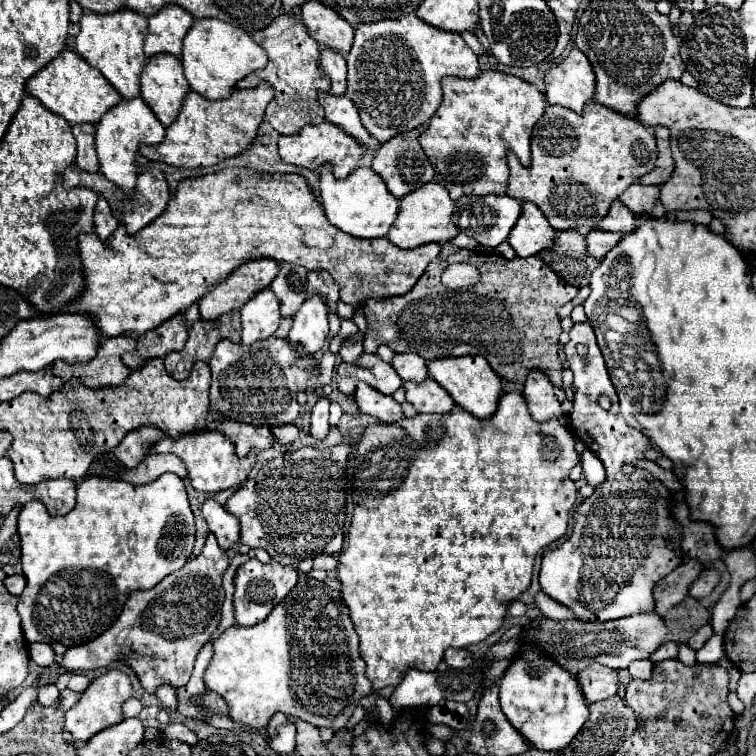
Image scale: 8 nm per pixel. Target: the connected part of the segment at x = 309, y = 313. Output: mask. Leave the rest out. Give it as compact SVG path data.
M309 297L293 317L293 327L287 335L289 341L301 343L303 351L315 355L327 341L329 323L327 309L319 297Z

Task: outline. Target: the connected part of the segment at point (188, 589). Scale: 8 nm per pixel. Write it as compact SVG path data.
M209 533L203 551L195 559L189 559L179 571L169 573L153 589L133 591L115 625L85 645L67 647L63 661L57 667L63 673L89 671L105 667L125 655L145 691L153 693L161 683L183 687L191 677L199 649L213 637L219 625L225 597L221 575L227 565L229 557L225 549L221 549L213 533Z

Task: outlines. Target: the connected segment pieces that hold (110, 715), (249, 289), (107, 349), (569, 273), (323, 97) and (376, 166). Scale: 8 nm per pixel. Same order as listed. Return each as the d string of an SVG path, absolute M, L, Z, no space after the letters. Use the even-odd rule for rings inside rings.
M107 671L101 677L97 677L87 691L81 695L81 699L65 713L65 727L67 731L73 735L73 739L83 739L89 741L93 735L97 735L99 731L117 725L123 721L123 713L121 713L121 705L123 701L127 701L131 697L131 681L123 671Z
M249 259L239 265L223 283L199 301L201 319L217 319L223 313L241 309L249 297L271 285L279 263L271 259Z
M129 335L103 339L97 355L91 361L79 363L79 365L55 361L53 373L59 375L63 381L69 381L69 379L77 377L89 387L119 385L131 373L131 369L121 361L121 353L133 351L133 349L135 349L135 341Z
M577 229L557 231L553 247L543 249L537 257L573 287L589 285L589 277L597 267L597 259L587 257L585 237Z
M319 93L317 95L321 107L325 109L325 119L345 129L349 135L357 137L367 149L377 149L377 141L365 133L365 127L359 121L359 113L353 105L353 101L347 95L333 95L333 93Z
M421 125L421 127L413 129L413 131L407 131L407 133L401 133L401 135L391 137L389 141L385 141L385 143L377 149L377 155L373 157L373 167L371 167L371 169L373 169L377 175L381 175L381 179L383 179L385 185L387 185L387 189L389 189L397 199L401 199L403 195L411 193L413 189L425 185L425 183L429 183L429 181L433 179L433 175L435 175L435 171L433 171L431 163L429 163L429 159L425 157L423 149L421 149L421 145L419 145L419 135L421 135L423 131L425 131L425 127Z

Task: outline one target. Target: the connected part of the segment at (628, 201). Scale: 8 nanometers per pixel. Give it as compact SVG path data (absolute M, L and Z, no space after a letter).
M633 183L631 187L627 187L621 195L619 201L633 213L651 213L655 201L657 201L657 187L647 187L641 183Z

